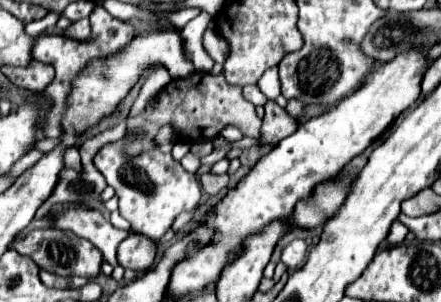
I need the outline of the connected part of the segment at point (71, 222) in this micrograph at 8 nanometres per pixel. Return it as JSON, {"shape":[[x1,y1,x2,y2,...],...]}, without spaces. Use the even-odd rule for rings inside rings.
{"shape":[[69,209,57,215,55,227,71,229,77,237,89,239,97,245,109,265,117,267,117,247,129,235,129,231,121,231,113,227,99,211,95,209]]}

